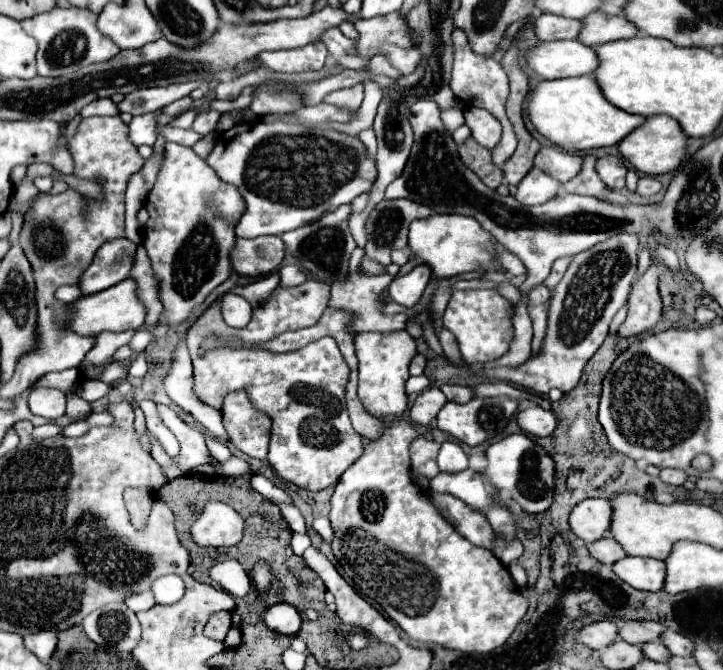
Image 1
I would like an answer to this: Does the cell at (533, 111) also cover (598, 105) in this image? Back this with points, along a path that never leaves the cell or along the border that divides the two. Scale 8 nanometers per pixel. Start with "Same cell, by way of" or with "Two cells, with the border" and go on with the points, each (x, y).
Same cell, by way of (597, 107)

